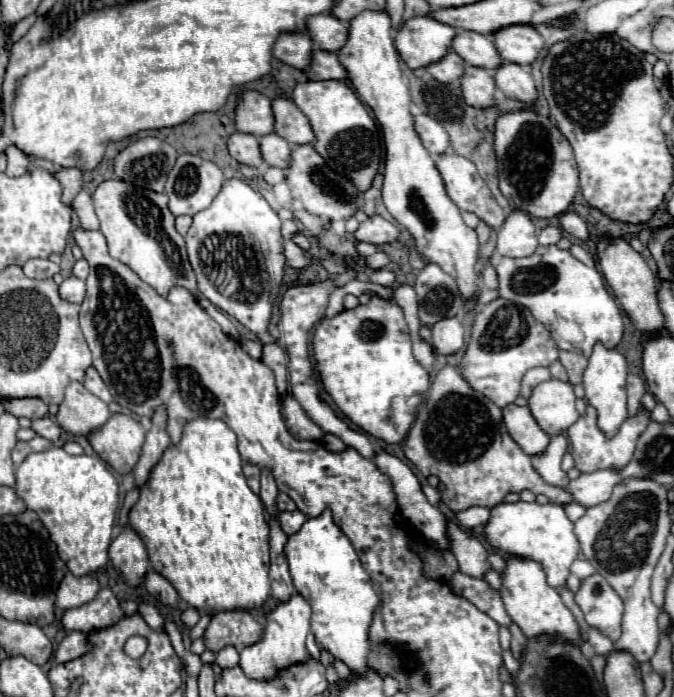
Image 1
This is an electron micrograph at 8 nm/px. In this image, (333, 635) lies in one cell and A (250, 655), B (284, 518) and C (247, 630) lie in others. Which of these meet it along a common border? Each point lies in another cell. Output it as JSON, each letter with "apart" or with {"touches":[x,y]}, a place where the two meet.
{"A":{"touches":[310,608]},"B":{"touches":[299,528]},"C":"apart"}

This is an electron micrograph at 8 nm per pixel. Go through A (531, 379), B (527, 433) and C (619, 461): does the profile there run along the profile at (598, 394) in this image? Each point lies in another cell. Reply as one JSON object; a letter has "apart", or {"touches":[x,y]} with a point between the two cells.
{"A":"apart","B":"apart","C":{"touches":[598,425]}}

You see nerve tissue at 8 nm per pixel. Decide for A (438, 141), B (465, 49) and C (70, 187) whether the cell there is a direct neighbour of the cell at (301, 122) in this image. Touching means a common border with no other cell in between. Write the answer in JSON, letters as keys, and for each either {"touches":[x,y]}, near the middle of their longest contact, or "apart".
{"A":"apart","B":"apart","C":"apart"}

